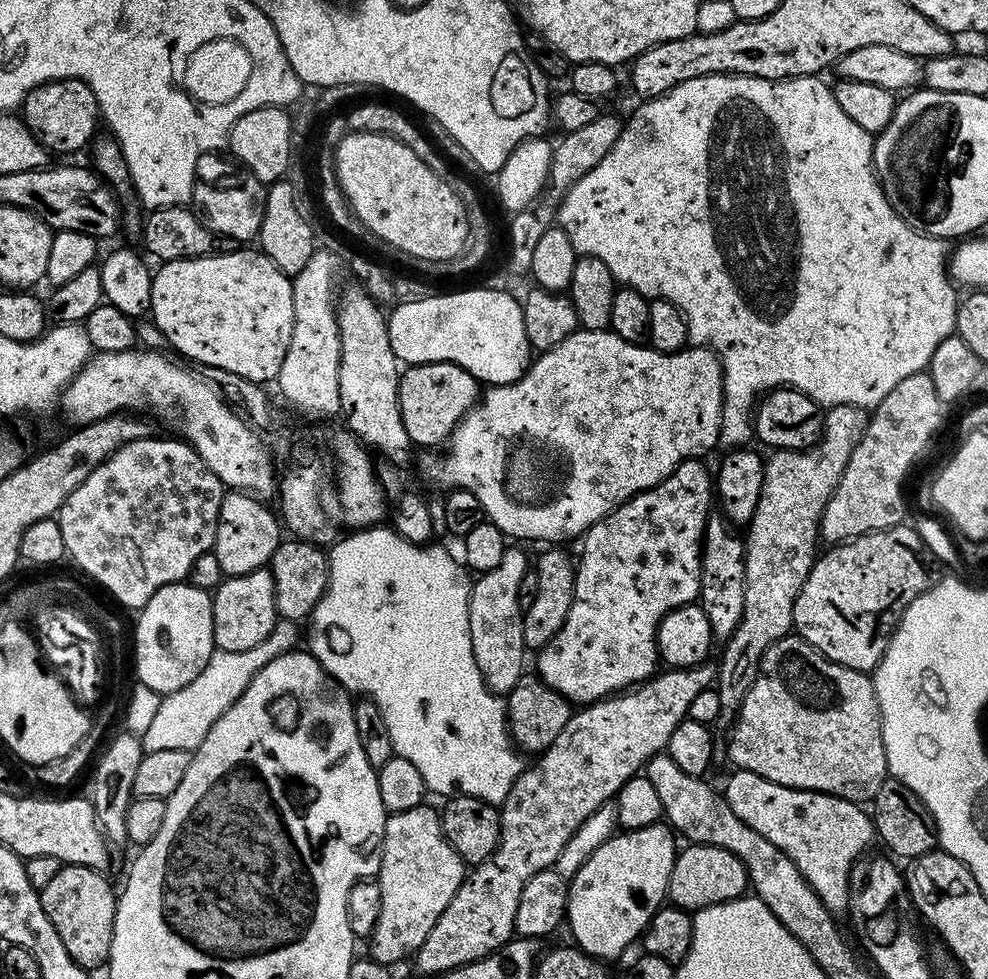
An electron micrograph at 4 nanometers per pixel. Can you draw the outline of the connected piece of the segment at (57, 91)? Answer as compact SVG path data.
M49 80L46 84L37 84L25 95L22 101L22 123L33 137L37 136L52 152L80 152L92 144L97 135L98 109L96 99L88 84L81 80Z

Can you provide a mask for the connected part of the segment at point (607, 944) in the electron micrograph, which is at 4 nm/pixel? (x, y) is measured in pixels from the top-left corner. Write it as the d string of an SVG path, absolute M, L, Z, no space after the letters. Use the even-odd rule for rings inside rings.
M657 822L650 826L633 828L614 834L570 877L568 884L568 907L566 928L572 931L575 947L580 948L597 962L612 960L620 956L632 943L643 937L650 918L665 903L668 895L670 874L674 870L674 862L678 851L677 837L667 823Z

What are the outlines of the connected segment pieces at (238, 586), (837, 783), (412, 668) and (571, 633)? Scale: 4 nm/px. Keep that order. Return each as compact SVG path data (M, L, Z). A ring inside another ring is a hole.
M267 567L250 574L222 579L211 596L212 643L219 651L250 650L250 646L258 646L258 642L262 642L276 629L278 613L274 598L274 578Z
M789 634L766 650L760 673L741 702L738 715L740 721L732 732L728 750L737 769L778 782L778 786L825 792L861 806L875 800L882 782L889 779L880 703L872 676L826 658L799 635Z
M388 526L351 534L327 549L328 588L307 621L307 647L337 684L353 684L382 710L393 753L418 769L429 793L437 792L441 798L468 795L495 806L503 804L526 764L519 760L508 733L505 701L488 688L475 664L468 621L473 585L469 569L446 549L415 544Z
M693 458L683 460L678 467L660 484L655 484L652 488L647 488L644 492L639 492L632 499L615 508L609 516L603 516L594 526L590 526L582 537L584 549L580 552L580 564L575 565L576 573L576 595L572 601L572 609L568 615L568 620L558 630L558 634L551 640L545 648L539 649L538 656L556 656L556 668L592 668L592 672L580 672L578 674L578 694L576 694L576 682L574 682L574 692L568 696L576 702L593 702L603 700L604 697L619 694L625 690L631 690L646 680L651 680L657 675L656 656L658 660L658 629L664 623L664 617L678 608L683 608L685 604L691 604L699 597L702 591L702 549L704 547L704 527L708 525L710 513L708 507L714 504L714 476L699 459Z

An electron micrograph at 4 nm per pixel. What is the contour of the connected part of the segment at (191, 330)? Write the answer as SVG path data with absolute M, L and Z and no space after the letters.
M263 250L256 252L224 252L221 256L209 254L197 256L186 260L169 260L159 265L155 269L152 277L152 310L150 319L164 335L165 341L173 344L184 356L189 356L189 361L197 365L205 366L209 364L209 369L221 368L230 374L238 374L243 380L250 380L257 386L267 385L267 380L275 381L280 375L280 367L286 358L286 350L292 341L292 331L294 330L294 294L292 293L292 280L289 273L284 272L278 265L269 258Z

